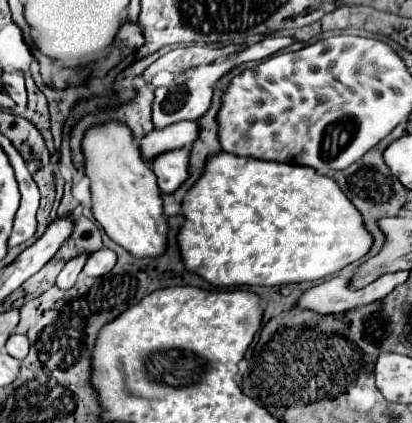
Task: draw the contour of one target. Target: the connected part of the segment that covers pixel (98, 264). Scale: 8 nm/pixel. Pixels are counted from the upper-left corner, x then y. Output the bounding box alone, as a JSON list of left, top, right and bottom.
[83,247,117,277]

